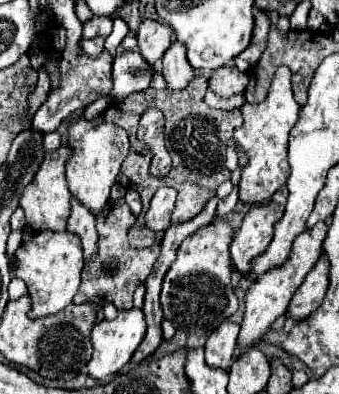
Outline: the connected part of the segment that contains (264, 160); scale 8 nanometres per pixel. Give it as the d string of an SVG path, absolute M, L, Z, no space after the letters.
M280 66L272 78L268 96L260 104L244 104L240 108L244 124L234 132L234 142L248 152L248 166L240 176L240 200L246 204L262 204L272 198L272 194L282 188L290 176L288 164L288 132L298 120L300 104L292 96L290 70Z

